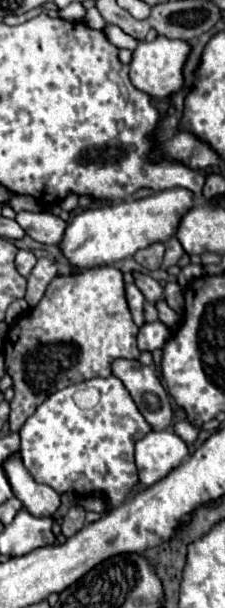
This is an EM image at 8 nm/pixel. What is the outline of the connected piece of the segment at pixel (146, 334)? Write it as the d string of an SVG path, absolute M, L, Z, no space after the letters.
M153 321L153 323L145 323L139 329L137 335L137 345L141 351L155 351L159 347L163 347L169 339L169 329L161 323L161 321Z

